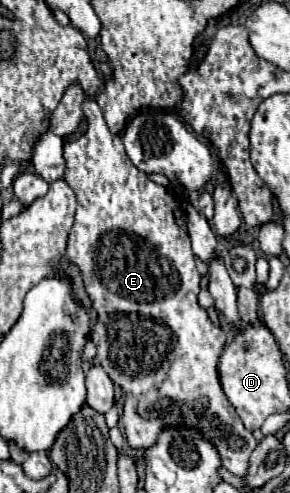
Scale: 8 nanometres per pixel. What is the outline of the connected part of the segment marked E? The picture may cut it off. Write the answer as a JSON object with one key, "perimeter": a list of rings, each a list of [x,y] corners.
{"perimeter":[[[94,99],[82,105],[88,131],[64,145],[66,173],[64,181],[76,195],[76,221],[70,229],[66,259],[74,263],[84,279],[86,293],[92,301],[96,321],[90,341],[96,345],[96,361],[108,377],[124,391],[124,409],[120,423],[132,449],[150,449],[156,445],[162,429],[196,429],[210,441],[222,465],[242,477],[248,467],[250,453],[258,447],[256,437],[242,425],[240,417],[228,403],[218,381],[218,357],[226,343],[226,331],[208,319],[206,309],[198,305],[200,275],[196,271],[190,237],[186,233],[186,217],[174,197],[152,183],[146,173],[134,169],[122,147],[120,135],[112,135],[106,127],[102,111]]]}

